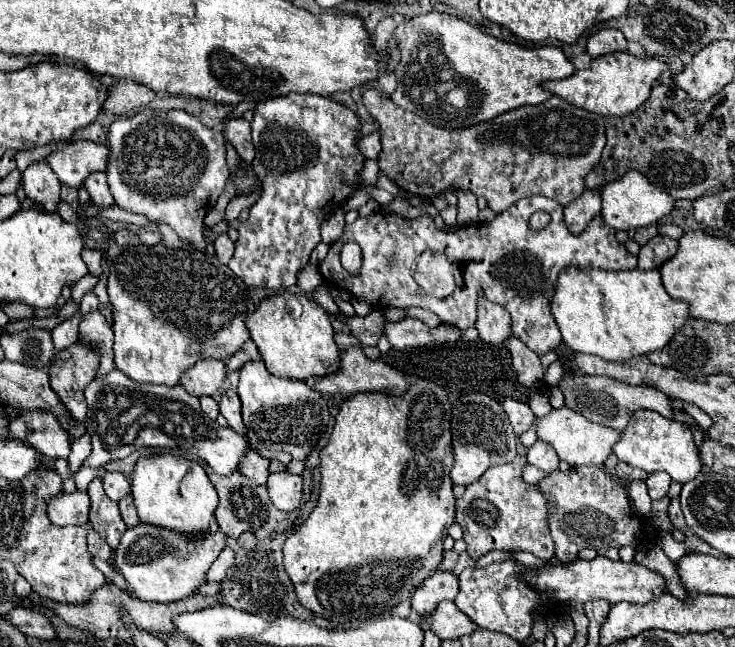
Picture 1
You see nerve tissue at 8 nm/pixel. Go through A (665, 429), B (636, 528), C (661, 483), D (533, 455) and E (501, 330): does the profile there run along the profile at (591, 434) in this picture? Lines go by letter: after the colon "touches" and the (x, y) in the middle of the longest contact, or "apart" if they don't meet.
A: touches (616, 443)
B: touches (587, 466)
C: apart
D: touches (552, 447)
E: apart

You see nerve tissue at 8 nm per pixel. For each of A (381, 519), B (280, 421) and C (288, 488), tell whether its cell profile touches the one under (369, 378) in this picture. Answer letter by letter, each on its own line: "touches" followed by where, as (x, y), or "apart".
A: touches (379, 391)
B: touches (316, 390)
C: apart

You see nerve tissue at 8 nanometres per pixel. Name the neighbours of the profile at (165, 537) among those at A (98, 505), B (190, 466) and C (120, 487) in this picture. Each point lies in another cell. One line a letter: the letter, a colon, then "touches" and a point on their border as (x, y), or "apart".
A: touches (120, 540)
B: touches (173, 529)
C: apart

